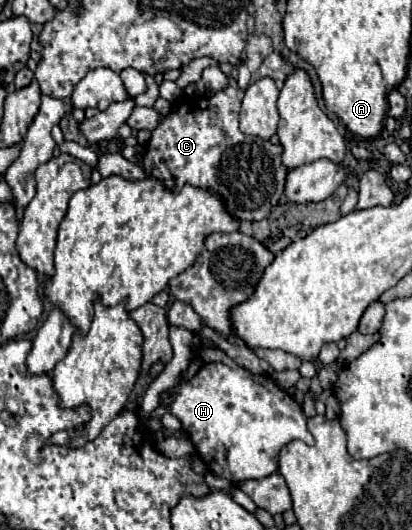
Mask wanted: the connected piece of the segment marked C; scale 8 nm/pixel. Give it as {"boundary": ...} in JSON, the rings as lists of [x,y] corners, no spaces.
{"boundary":[[[227,75],[229,83],[223,91],[213,93],[211,97],[201,97],[201,95],[181,95],[169,115],[159,121],[159,127],[153,131],[149,139],[149,151],[145,153],[143,159],[143,169],[157,179],[165,181],[167,187],[173,191],[179,191],[185,183],[193,187],[211,187],[215,189],[225,205],[227,211],[237,217],[239,221],[259,221],[269,215],[269,211],[281,201],[283,189],[285,189],[285,177],[287,177],[287,167],[281,163],[281,145],[273,145],[271,141],[265,141],[261,137],[251,137],[239,131],[239,107],[243,99],[243,89],[239,89],[235,77]]]}

